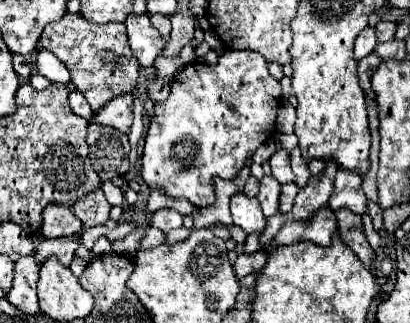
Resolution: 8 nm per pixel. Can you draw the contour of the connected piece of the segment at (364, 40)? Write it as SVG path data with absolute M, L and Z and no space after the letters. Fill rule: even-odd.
M366 27L358 37L356 37L356 43L354 43L354 55L356 59L360 61L364 55L370 55L376 47L378 39L376 39L376 33L374 33L374 27Z

